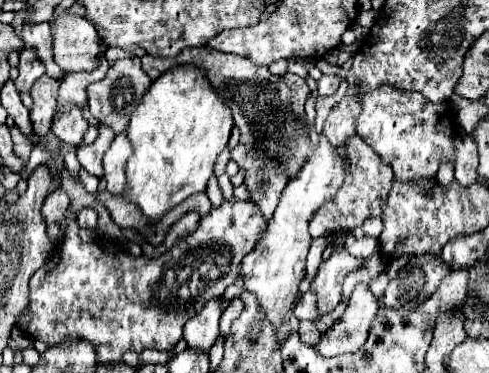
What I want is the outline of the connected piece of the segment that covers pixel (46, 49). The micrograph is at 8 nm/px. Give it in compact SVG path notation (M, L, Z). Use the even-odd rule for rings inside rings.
M36 22L34 26L22 28L22 40L26 42L26 48L36 48L40 60L46 66L46 74L56 78L62 74L60 66L52 58L52 40L50 40L50 24L48 22Z

